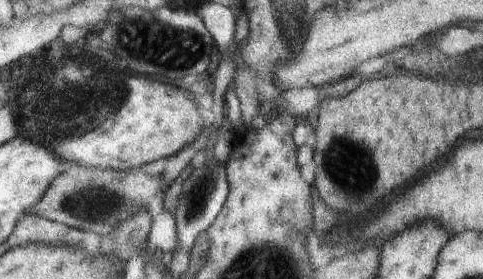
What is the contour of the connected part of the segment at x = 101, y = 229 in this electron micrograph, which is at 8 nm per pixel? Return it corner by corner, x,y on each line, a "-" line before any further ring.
70,164
60,178
52,183
33,212
47,220
63,222
79,230
97,233
100,237
116,231
122,223
139,211
147,211
153,198
164,201
166,188
164,176
151,175
141,167
128,171
111,170
103,167

